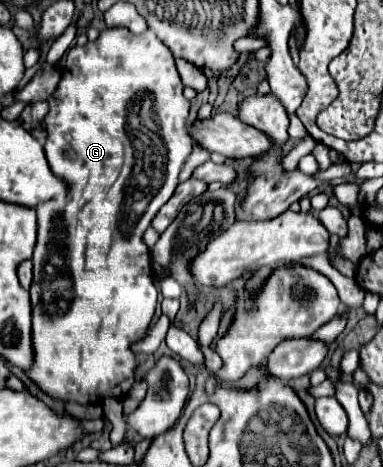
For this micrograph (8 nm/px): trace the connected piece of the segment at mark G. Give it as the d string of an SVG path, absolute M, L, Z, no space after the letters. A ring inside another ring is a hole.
M104 30L100 32L100 38L96 42L88 42L86 46L74 46L68 52L66 58L66 66L62 72L62 82L58 84L56 92L48 98L50 104L50 112L44 118L46 130L48 130L48 140L44 144L44 152L46 152L46 160L50 170L66 182L66 202L60 206L52 206L52 202L40 202L36 206L38 212L38 242L34 248L34 280L32 280L32 288L30 288L30 298L32 298L32 342L36 346L36 362L32 366L32 370L28 370L28 376L34 380L34 384L60 400L74 400L78 404L96 404L102 402L108 396L116 396L116 398L124 398L128 394L128 390L134 384L134 368L136 368L136 358L134 354L128 350L128 346L132 342L136 342L136 338L144 336L144 330L150 326L150 320L154 316L156 310L156 298L158 298L158 290L154 284L154 272L152 272L152 264L150 264L150 250L142 240L142 234L146 232L146 228L150 226L152 218L156 216L156 212L170 200L170 196L174 194L176 186L178 186L178 174L188 158L188 154L192 152L192 138L186 126L186 118L188 118L188 108L190 102L184 98L182 94L184 86L180 80L180 74L176 70L174 64L174 56L172 52L156 38L156 34L152 32L144 32L144 34L128 34L128 30Z

